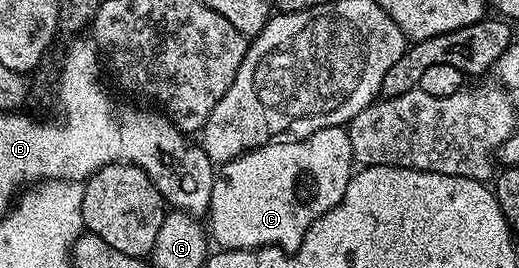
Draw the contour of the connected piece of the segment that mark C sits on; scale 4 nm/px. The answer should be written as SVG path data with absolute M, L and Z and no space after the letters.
M334 125L313 131L313 135L308 137L280 139L270 145L261 145L250 153L244 153L241 163L220 164L215 174L209 210L209 233L214 244L216 241L220 250L268 247L284 251L298 249L313 222L341 203L353 176L354 159L346 128Z

